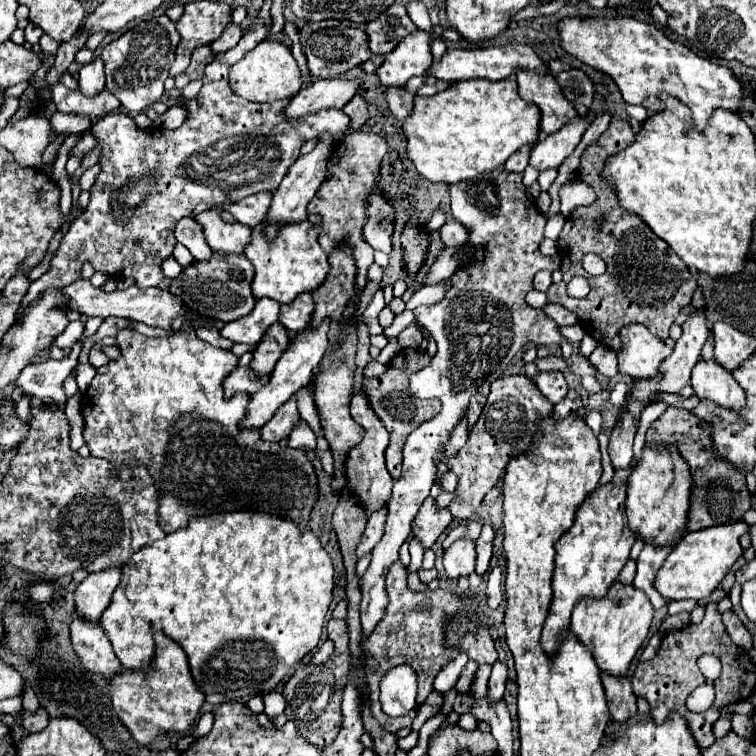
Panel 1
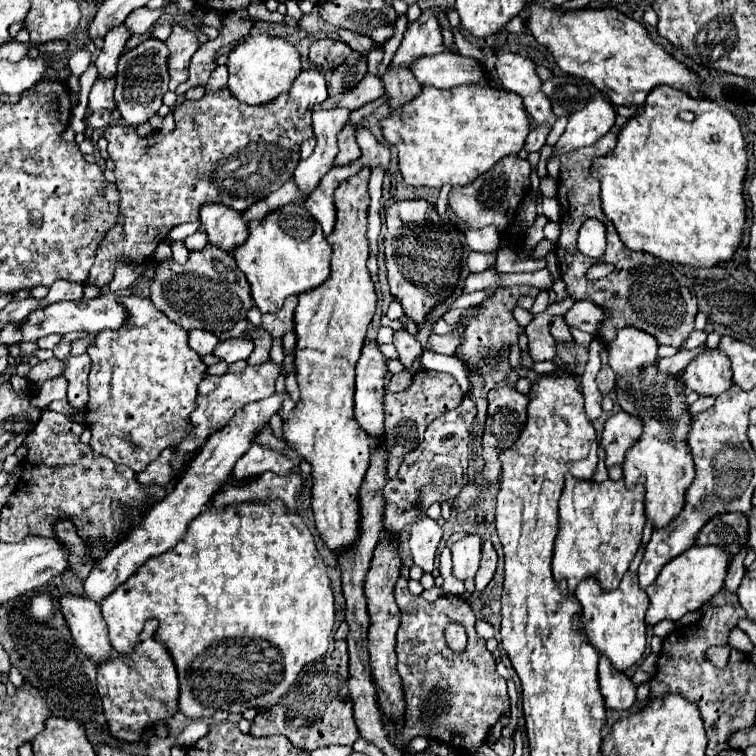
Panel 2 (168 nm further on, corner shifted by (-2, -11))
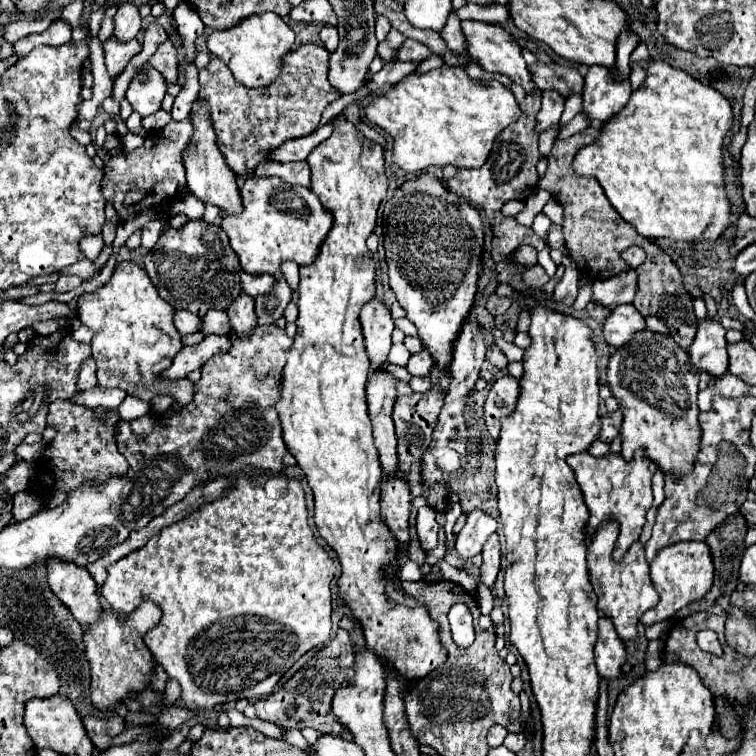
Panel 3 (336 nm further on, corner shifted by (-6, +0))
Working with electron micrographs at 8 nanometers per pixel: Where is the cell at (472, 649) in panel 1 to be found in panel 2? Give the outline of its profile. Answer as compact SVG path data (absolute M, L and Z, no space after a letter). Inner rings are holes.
M404 576L394 586L394 598L402 612L396 654L406 710L400 730L384 716L388 738L394 746L404 746L414 736L426 736L470 754L486 742L490 728L510 710L506 678L496 672L496 660L488 652L486 640L476 634L476 614L460 596L440 596L436 602L426 602L422 596L410 594ZM452 622L460 624L468 634L468 644L462 652L454 652L446 642L446 626Z

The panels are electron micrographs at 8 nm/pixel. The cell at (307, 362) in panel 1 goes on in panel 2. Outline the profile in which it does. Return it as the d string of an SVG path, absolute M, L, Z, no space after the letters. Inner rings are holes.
M284 390L272 394L270 398L246 404L232 416L232 420L222 430L214 432L202 446L202 450L196 454L190 468L180 476L180 482L166 494L166 498L158 502L152 508L152 512L144 516L144 522L136 524L120 544L116 544L104 558L96 562L96 566L84 582L84 598L100 604L104 596L110 596L120 584L124 584L124 580L128 580L148 558L160 556L162 552L174 548L184 538L188 524L206 508L210 496L220 488L220 484L228 480L228 474L232 472L236 460L244 456L244 452L248 452L248 448L254 444L256 432L264 428L274 414L280 412L282 402L288 396L288 390Z

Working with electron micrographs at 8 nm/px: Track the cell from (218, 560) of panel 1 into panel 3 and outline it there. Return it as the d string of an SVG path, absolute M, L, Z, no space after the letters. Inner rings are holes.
M260 475L260 477L248 477L234 483L234 487L224 489L222 497L216 501L200 507L196 513L188 513L182 521L168 525L158 535L154 535L142 549L132 551L130 555L122 557L108 569L108 579L102 585L102 595L110 603L114 611L120 613L132 613L144 599L154 601L162 609L160 622L154 629L144 635L144 643L152 651L154 659L164 668L170 678L176 679L182 687L182 701L186 705L198 705L198 707L214 707L218 703L230 703L238 699L254 699L264 697L272 693L274 685L280 681L280 677L312 647L326 643L330 639L330 613L332 613L332 595L330 595L330 581L334 579L334 561L330 555L318 545L318 541L312 535L312 529L306 519L306 501L304 491L296 479L288 479L288 487L278 497L268 497L266 493L266 481L272 479L272 475Z

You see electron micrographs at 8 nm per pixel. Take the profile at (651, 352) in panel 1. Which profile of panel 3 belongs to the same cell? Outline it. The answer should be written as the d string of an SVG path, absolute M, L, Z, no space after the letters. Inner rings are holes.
M620 305L604 321L604 339L612 347L624 345L636 331L646 329L644 317L636 311L634 305Z

